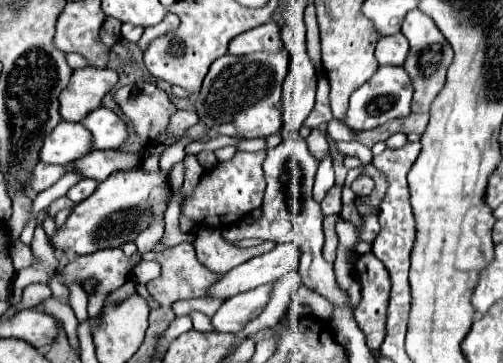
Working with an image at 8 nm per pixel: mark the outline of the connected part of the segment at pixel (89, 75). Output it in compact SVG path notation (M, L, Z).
M107 67L75 69L69 85L59 95L61 117L65 121L85 119L85 115L101 107L103 97L115 87L117 81L119 81L119 73Z

